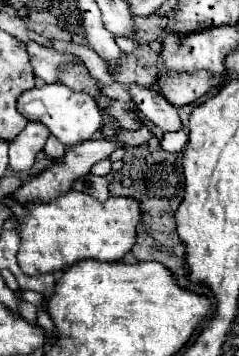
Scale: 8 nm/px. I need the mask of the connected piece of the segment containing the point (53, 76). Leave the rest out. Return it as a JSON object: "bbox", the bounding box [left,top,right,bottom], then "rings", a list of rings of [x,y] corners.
{"bbox":[25,41,99,99],"rings":[[[25,41],[29,61],[33,65],[35,77],[43,83],[63,83],[69,89],[91,93],[91,97],[99,99],[99,91],[95,87],[95,79],[89,75],[89,71],[75,61],[73,55],[59,53],[53,47],[43,47],[35,41]]]}

